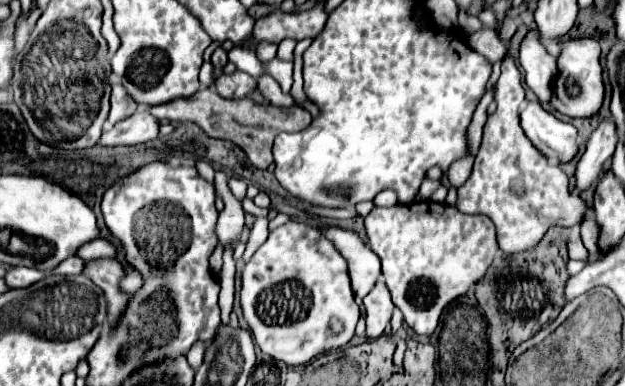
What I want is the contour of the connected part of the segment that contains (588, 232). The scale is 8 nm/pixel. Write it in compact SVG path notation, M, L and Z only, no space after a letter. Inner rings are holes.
M587 213L587 217L581 221L581 239L583 239L583 245L589 249L593 259L603 257L599 247L597 247L597 237L599 237L599 227L593 219L593 213Z

